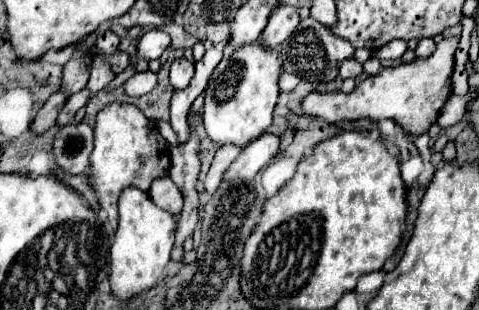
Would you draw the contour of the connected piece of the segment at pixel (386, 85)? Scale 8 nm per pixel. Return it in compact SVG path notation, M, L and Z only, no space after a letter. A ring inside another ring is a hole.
M443 38L437 44L437 50L427 60L413 60L411 64L399 64L395 68L383 68L377 76L363 80L351 94L343 92L329 92L319 94L313 92L303 100L301 114L311 118L323 118L327 122L341 122L341 120L393 120L399 124L407 136L421 136L425 134L435 122L451 96L453 84L453 68L455 68L455 52L459 48L459 38Z

